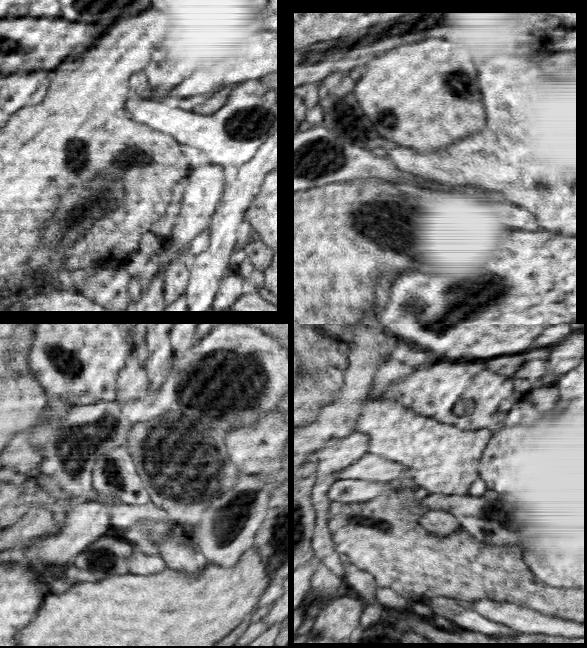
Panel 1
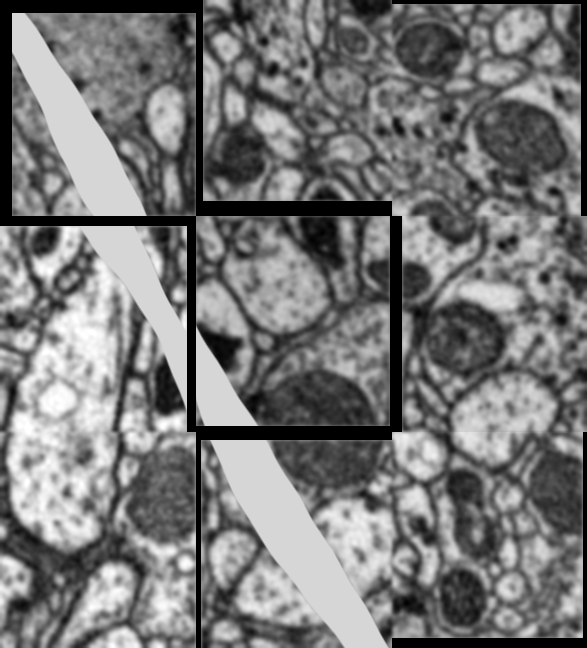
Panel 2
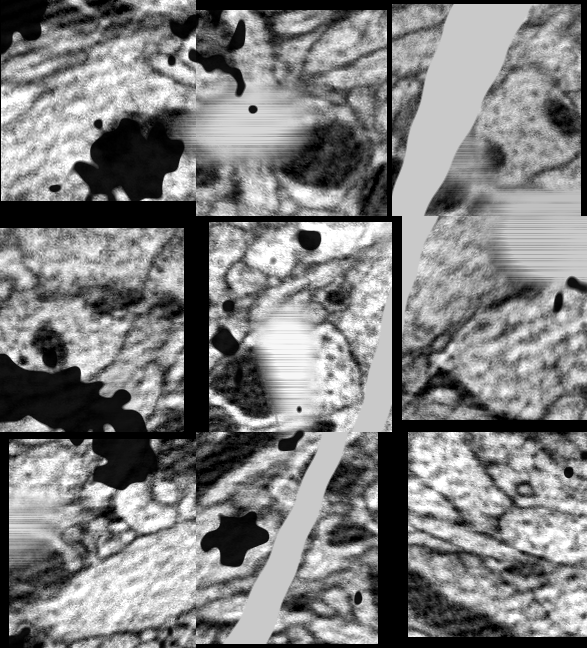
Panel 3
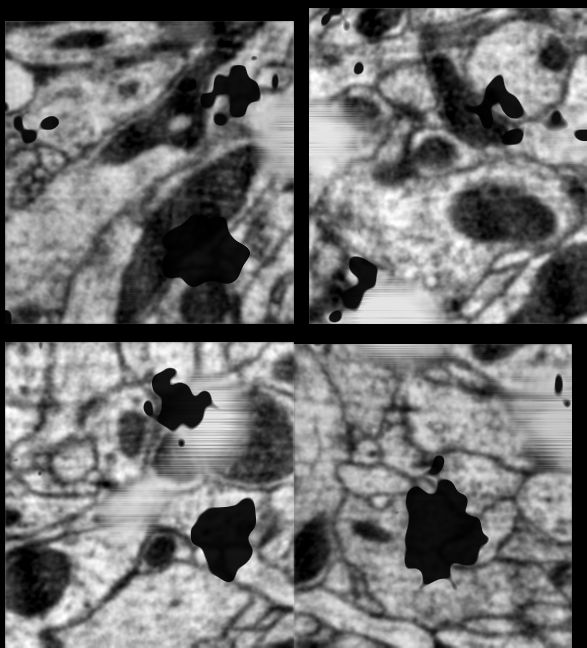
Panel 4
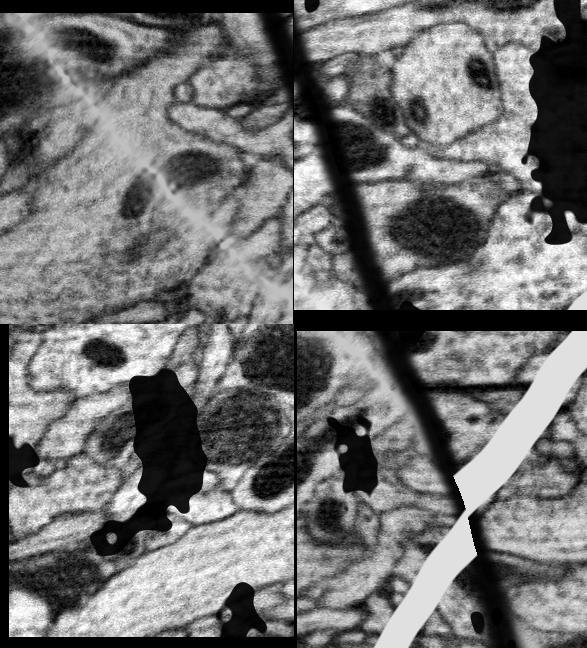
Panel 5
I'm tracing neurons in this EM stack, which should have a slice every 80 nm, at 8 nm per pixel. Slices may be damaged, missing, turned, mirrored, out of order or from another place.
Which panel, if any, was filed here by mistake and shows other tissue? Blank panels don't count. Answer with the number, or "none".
2

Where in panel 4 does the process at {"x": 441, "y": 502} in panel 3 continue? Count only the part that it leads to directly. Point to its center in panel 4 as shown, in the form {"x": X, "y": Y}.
{"x": 368, "y": 481}

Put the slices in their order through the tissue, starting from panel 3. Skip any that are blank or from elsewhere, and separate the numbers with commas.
3, 5, 1, 4

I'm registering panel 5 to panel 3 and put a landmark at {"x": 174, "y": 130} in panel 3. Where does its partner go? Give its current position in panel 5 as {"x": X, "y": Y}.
{"x": 183, "y": 171}

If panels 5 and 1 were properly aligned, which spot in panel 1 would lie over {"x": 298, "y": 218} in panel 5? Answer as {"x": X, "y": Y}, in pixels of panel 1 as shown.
{"x": 235, "y": 239}

